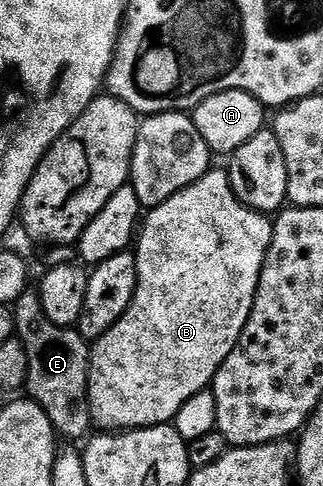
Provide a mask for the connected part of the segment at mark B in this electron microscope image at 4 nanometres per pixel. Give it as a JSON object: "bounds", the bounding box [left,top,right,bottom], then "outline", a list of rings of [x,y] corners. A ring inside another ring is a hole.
{"bounds":[89,170,274,429],"outline":[[[209,170],[206,175],[199,177],[191,185],[187,185],[179,193],[175,193],[167,201],[152,208],[144,216],[139,227],[139,234],[135,239],[135,254],[137,257],[137,288],[135,297],[131,297],[131,305],[127,305],[127,313],[103,333],[93,344],[89,353],[89,411],[94,420],[106,419],[113,429],[136,429],[138,427],[155,427],[158,425],[172,424],[174,417],[183,409],[183,401],[191,401],[195,393],[206,390],[212,384],[217,375],[217,370],[223,365],[223,361],[235,349],[239,337],[243,333],[243,325],[247,325],[247,317],[253,308],[255,293],[259,285],[261,270],[265,264],[265,258],[269,252],[269,246],[273,240],[274,220],[266,212],[257,211],[247,206],[242,199],[233,192],[233,186],[229,180],[228,170]]]}

